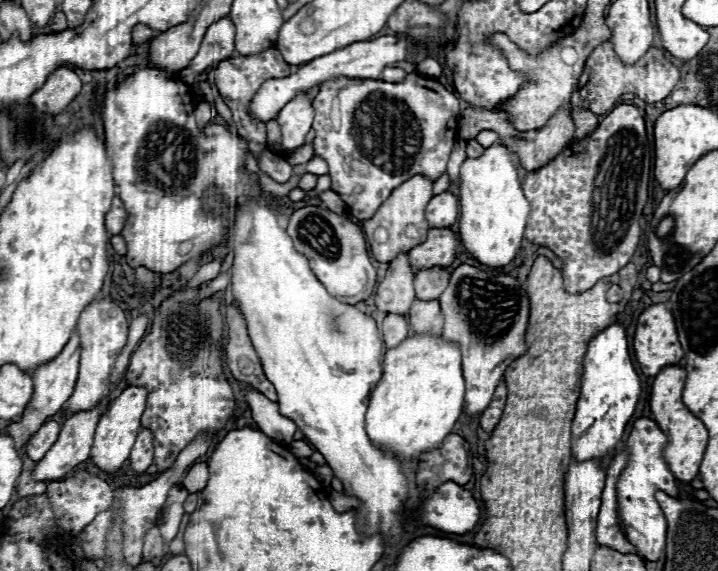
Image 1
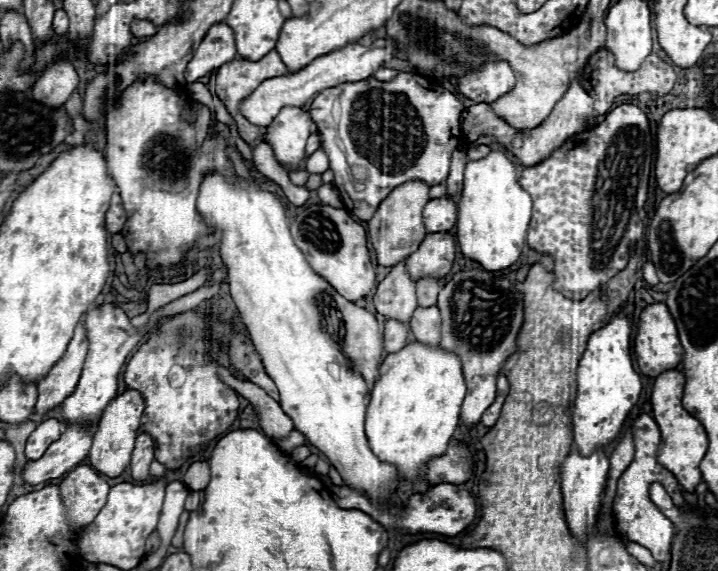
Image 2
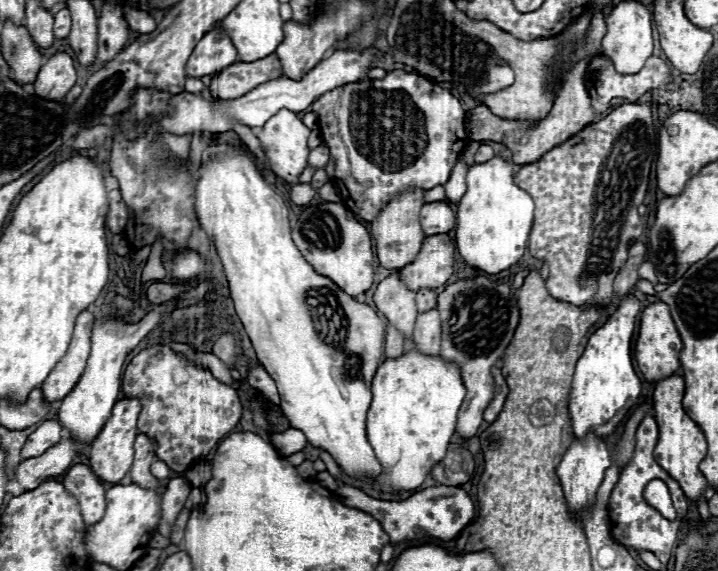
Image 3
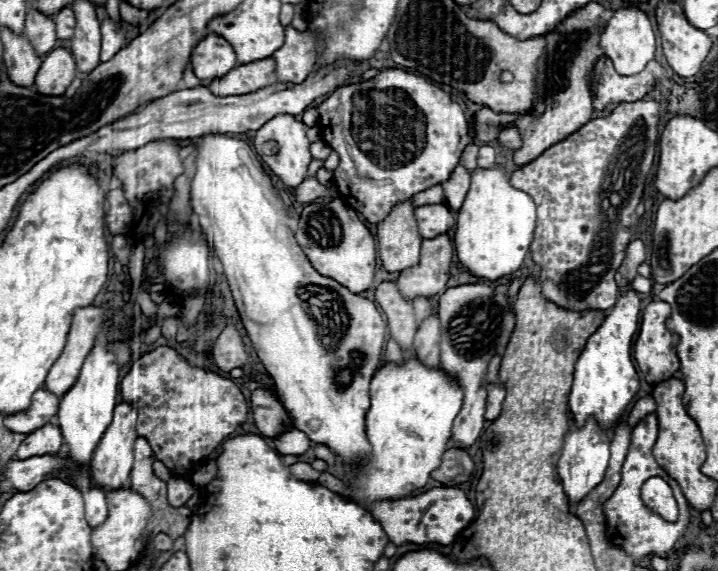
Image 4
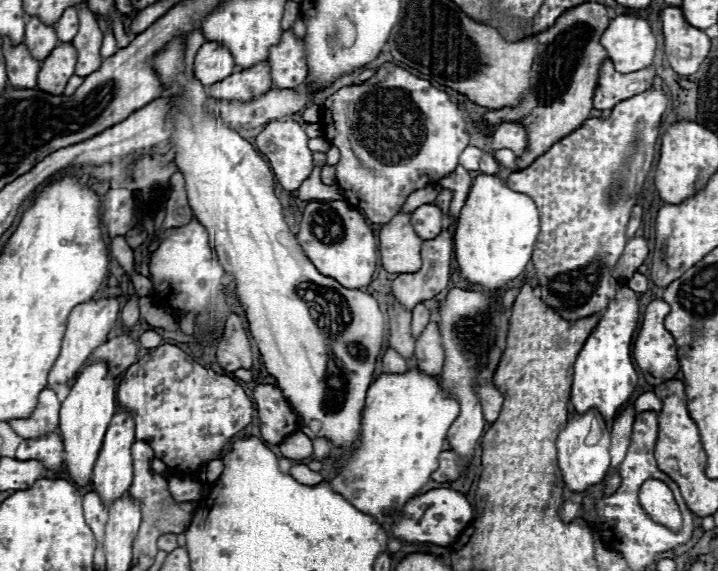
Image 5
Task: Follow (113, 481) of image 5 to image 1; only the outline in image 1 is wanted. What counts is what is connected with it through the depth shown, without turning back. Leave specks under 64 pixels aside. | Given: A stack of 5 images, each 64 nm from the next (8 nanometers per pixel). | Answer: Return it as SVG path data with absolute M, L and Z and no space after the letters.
M128 386L114 402L110 402L106 414L98 422L96 438L94 438L94 446L92 446L92 454L90 454L92 462L98 468L102 468L106 472L118 472L122 468L122 464L128 460L136 434L140 430L140 416L146 406L146 396L148 396L148 392L144 388Z

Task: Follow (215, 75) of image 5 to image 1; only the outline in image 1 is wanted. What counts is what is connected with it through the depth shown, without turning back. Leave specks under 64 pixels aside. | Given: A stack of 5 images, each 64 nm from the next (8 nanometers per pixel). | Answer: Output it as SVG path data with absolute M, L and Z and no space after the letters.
M220 18L214 22L200 44L198 54L192 58L190 66L180 72L180 80L188 86L194 84L194 76L206 68L214 68L222 60L228 60L234 54L234 24L230 18Z

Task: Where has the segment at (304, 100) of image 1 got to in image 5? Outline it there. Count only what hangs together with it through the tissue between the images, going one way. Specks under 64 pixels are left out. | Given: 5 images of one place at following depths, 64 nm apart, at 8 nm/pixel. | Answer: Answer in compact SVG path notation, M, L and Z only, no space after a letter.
M270 120L256 136L256 148L260 154L266 156L268 164L274 170L274 176L288 192L298 190L298 186L312 172L312 152L308 150L308 136L304 134L304 124L298 124L294 120Z

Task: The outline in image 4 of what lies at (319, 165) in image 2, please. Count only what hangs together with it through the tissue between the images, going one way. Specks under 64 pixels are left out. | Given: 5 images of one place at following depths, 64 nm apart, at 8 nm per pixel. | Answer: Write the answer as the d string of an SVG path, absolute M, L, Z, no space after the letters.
M314 142L314 144L310 144L310 154L312 154L312 158L314 160L326 160L328 156L330 156L330 146L326 144L326 142Z

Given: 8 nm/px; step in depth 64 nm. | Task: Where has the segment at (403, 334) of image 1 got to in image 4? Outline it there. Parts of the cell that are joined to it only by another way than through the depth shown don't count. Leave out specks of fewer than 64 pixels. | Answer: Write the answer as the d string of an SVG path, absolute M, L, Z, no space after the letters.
M390 338L388 344L386 344L386 352L384 352L384 360L386 362L402 362L404 360L404 354L402 354L402 348Z

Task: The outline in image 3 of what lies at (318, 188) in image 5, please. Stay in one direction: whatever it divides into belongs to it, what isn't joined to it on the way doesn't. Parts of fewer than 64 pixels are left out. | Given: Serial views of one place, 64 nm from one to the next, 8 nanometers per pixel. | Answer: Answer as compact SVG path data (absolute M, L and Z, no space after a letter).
M288 184L288 194L290 194L292 204L304 206L314 198L316 188L312 188L310 184Z

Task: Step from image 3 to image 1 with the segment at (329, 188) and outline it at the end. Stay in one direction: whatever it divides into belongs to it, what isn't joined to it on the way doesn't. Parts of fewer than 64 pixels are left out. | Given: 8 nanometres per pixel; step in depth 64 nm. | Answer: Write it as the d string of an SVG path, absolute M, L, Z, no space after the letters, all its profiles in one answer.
M326 190L326 192L322 194L322 202L324 202L324 206L326 206L330 212L344 214L344 202L340 200L340 196L338 196L336 192L332 192L332 190Z

